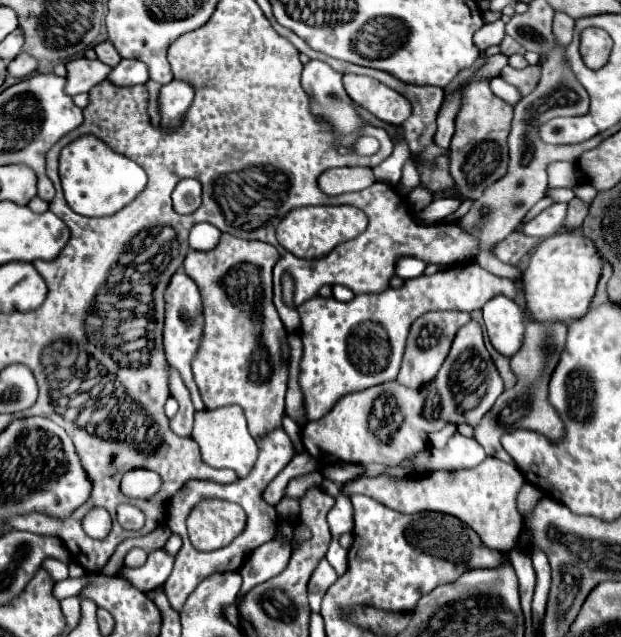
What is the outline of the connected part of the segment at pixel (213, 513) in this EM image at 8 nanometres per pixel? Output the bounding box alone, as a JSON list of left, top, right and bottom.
[187,499,245,551]

